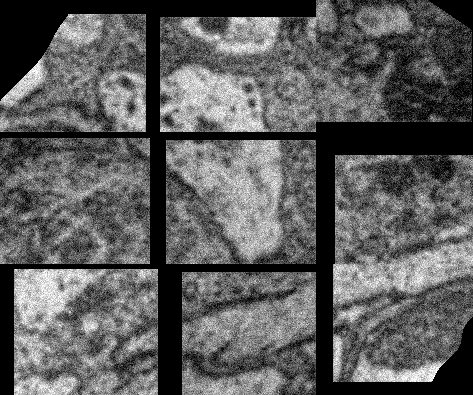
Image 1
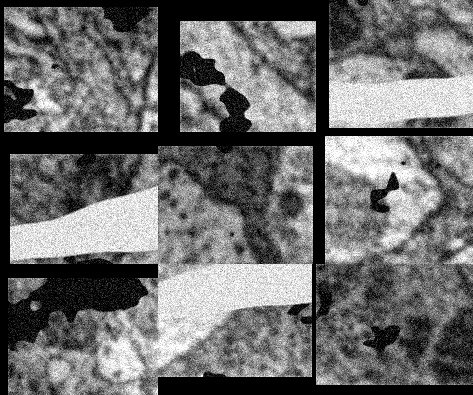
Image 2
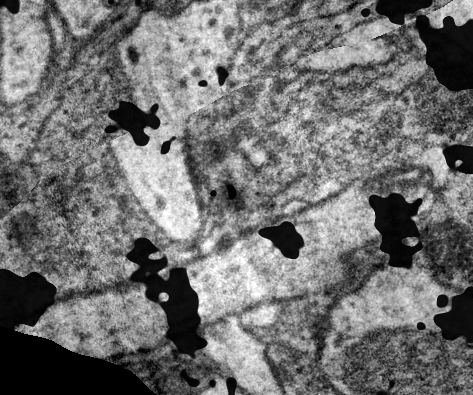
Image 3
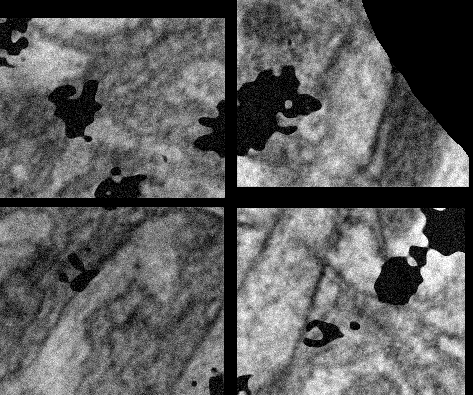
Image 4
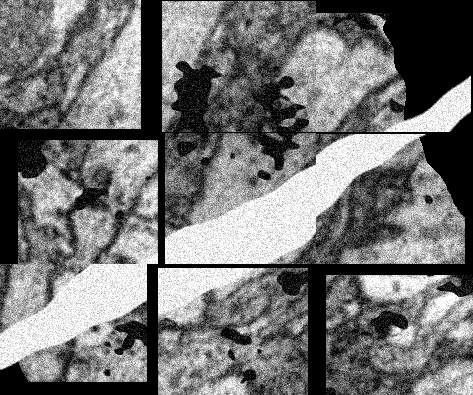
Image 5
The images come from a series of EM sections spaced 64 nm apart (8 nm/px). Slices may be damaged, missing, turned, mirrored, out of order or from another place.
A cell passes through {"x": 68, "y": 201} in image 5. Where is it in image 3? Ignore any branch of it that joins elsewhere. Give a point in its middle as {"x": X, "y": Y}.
{"x": 229, "y": 346}

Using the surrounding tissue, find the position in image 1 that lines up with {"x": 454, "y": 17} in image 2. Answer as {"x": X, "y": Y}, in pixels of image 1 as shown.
{"x": 112, "y": 324}

